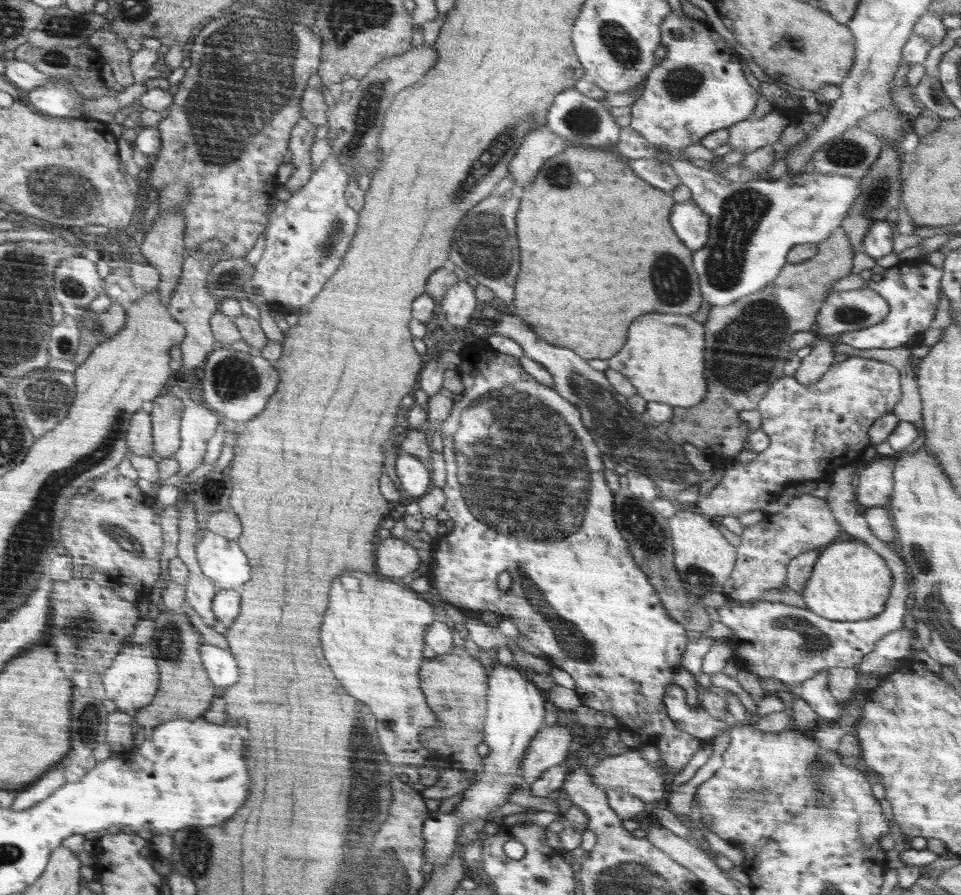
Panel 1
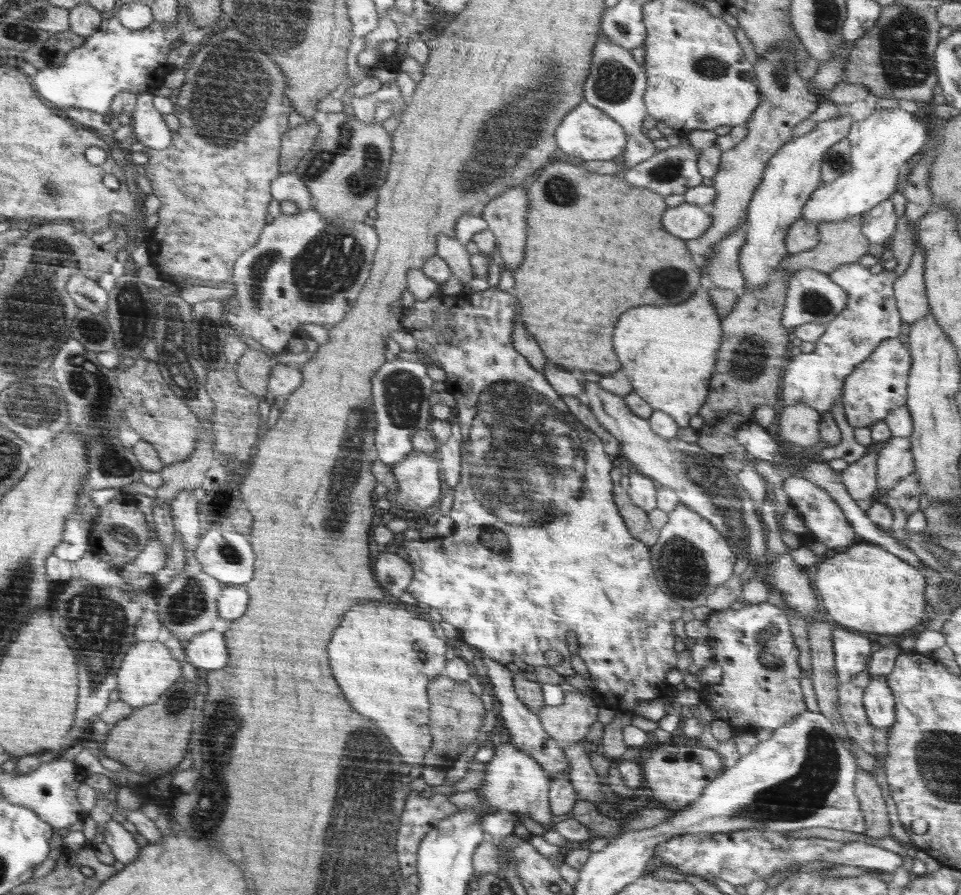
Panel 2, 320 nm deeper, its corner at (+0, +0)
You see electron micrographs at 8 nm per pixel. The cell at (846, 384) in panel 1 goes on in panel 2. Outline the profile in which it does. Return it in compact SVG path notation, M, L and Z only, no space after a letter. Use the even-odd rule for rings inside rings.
M896 337L883 340L874 353L855 366L843 384L843 406L848 424L856 429L871 427L882 421L891 410L907 403L907 382L911 367L909 347L904 339Z

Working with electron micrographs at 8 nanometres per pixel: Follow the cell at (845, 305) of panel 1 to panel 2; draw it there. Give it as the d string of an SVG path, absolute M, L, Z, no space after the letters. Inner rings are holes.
M802 269L791 275L785 299L781 325L793 330L803 324L826 324L835 319L848 306L849 295L845 294L843 288L832 282L826 273L812 269Z

